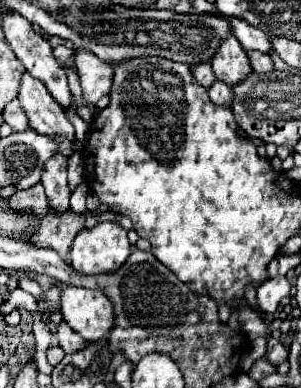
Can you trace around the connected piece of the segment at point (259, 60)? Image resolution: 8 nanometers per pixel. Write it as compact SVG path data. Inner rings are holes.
M249 52L249 60L251 60L251 68L255 74L267 74L273 70L273 60L269 54Z

